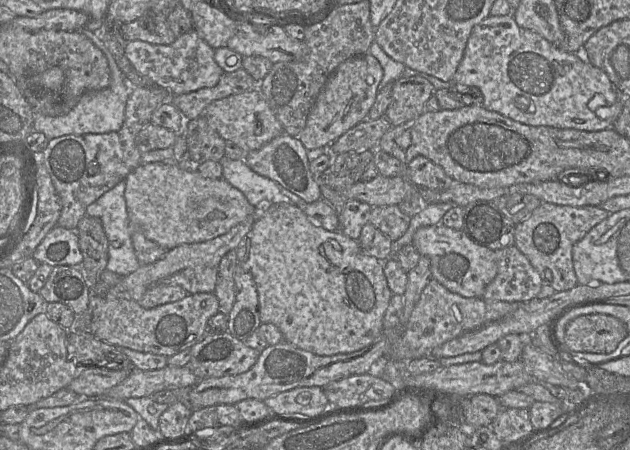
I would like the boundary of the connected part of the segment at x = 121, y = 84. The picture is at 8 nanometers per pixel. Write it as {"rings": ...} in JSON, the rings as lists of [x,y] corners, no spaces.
{"rings":[[[111,53],[104,54],[110,69],[110,84],[107,88],[85,92],[78,103],[66,114],[48,116],[35,113],[33,118],[34,132],[43,133],[48,140],[66,135],[105,134],[120,130],[125,119],[127,99],[131,94],[130,86],[125,83],[125,76],[118,67]]]}

